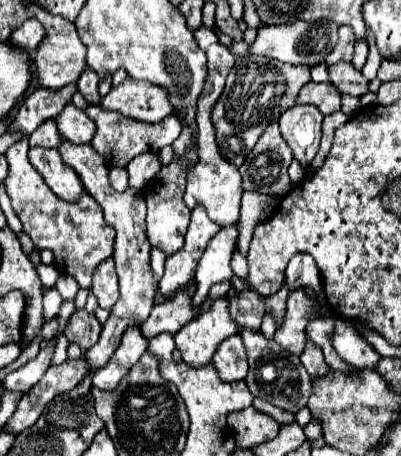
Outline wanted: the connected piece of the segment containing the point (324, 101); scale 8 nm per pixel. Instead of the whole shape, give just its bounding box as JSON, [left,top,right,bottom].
[297,81,341,115]

